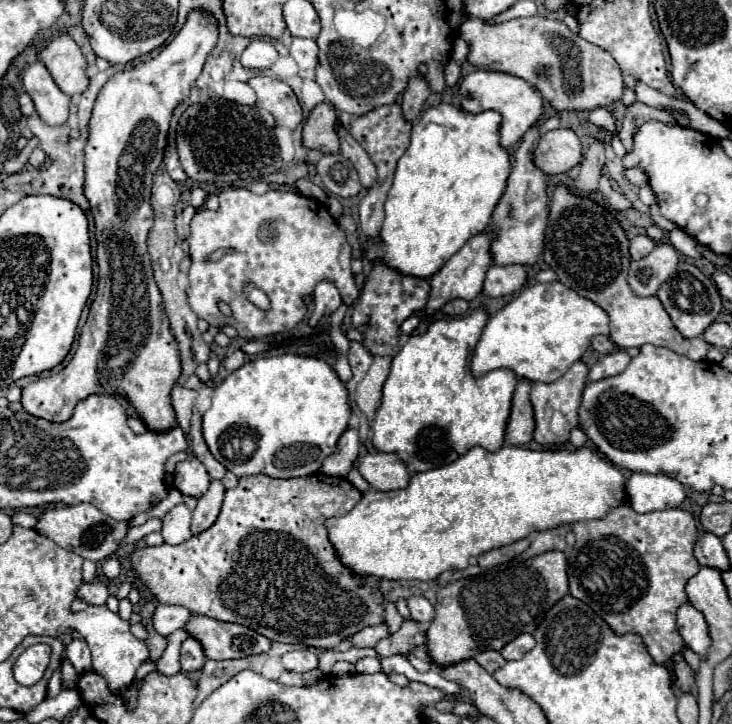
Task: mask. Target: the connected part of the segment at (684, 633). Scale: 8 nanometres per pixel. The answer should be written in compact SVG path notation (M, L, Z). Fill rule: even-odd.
M684 602L684 606L678 610L678 630L688 648L700 656L706 656L706 650L710 646L708 624L704 620L704 614L700 614L700 610L696 610L690 602Z

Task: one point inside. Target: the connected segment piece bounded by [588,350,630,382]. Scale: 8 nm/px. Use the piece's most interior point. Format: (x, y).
(613, 363)

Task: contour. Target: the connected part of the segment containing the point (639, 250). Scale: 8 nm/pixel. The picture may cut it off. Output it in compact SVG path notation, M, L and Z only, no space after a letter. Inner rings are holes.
M636 236L630 240L630 256L632 260L640 260L640 258L646 258L652 250L654 250L656 242L650 240L648 236Z

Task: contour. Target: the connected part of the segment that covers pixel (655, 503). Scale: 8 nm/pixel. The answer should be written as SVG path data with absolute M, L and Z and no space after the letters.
M634 472L626 480L628 504L636 512L654 512L666 508L678 508L686 498L684 486L666 474Z

